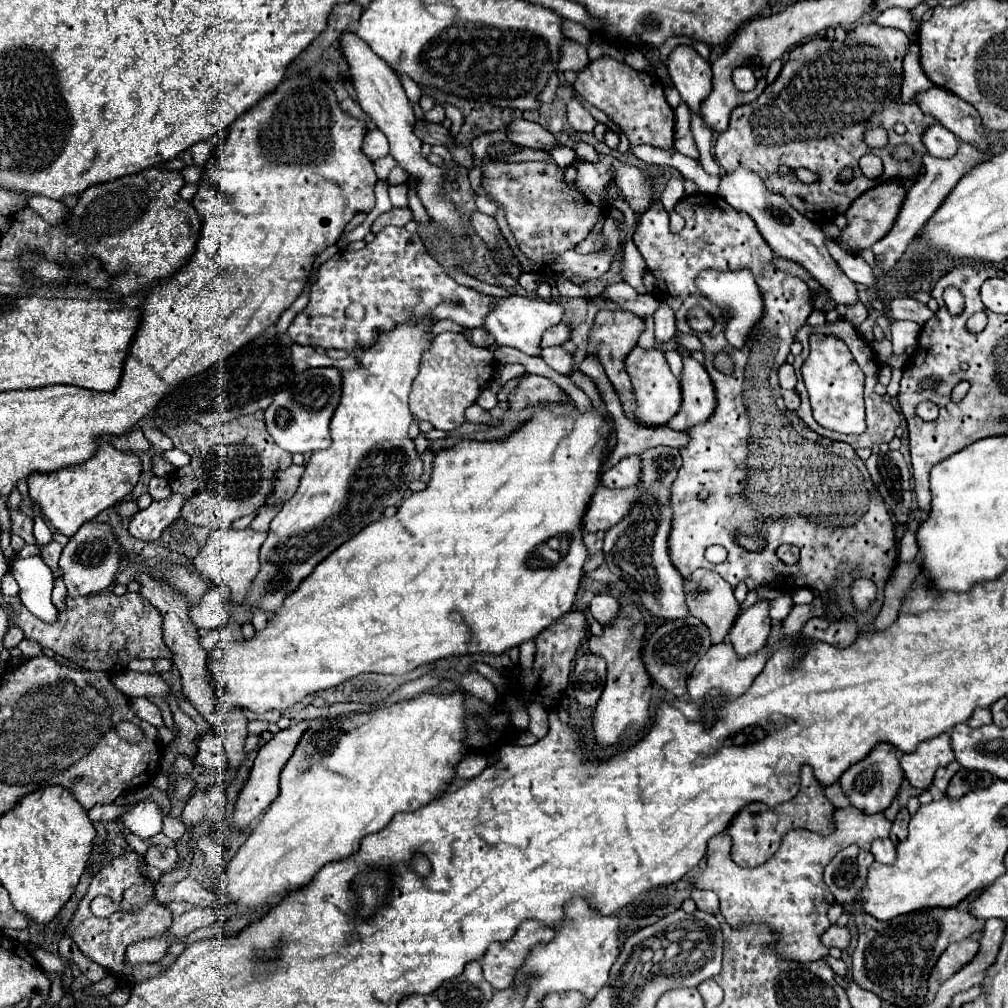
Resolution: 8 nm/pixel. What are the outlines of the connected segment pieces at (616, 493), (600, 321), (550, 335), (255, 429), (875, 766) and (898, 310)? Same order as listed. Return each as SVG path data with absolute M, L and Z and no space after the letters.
M596 487L592 499L588 503L588 511L582 519L584 533L592 531L608 531L614 523L618 523L632 509L638 497L638 487L628 489L606 489Z
M600 311L596 315L596 323L590 331L590 343L588 343L588 353L596 353L600 363L604 365L606 369L606 375L608 379L612 381L614 389L620 393L620 401L625 415L634 423L638 423L638 419L634 415L634 409L636 408L636 403L634 401L634 395L631 393L631 381L624 369L624 359L628 355L628 351L632 347L636 347L636 341L640 337L640 333L646 329L644 325L644 319L640 319L638 315L630 313L630 311Z
M566 323L554 325L554 327L550 327L550 329L544 331L544 335L542 335L542 343L540 343L540 345L542 345L542 347L560 345L560 343L564 343L564 341L570 339L570 333L572 333L572 329L570 329Z
M262 411L236 417L216 427L200 427L198 423L180 423L178 427L164 427L162 431L172 439L176 449L186 451L192 457L190 465L176 469L174 475L170 475L172 491L184 493L188 499L186 505L182 507L182 519L186 519L190 525L200 525L200 527L210 527L210 529L228 529L234 519L256 513L264 505L266 497L270 495L276 481L276 473L292 465L292 455L288 451L282 451L268 435Z
M880 743L866 759L852 765L840 777L840 787L856 809L864 811L866 815L874 815L874 813L882 813L884 809L888 809L888 805L896 797L902 781L904 781L904 773L902 773L900 761L896 757L896 749L888 743Z
M898 297L892 301L892 319L908 319L918 325L926 323L934 313L912 297Z

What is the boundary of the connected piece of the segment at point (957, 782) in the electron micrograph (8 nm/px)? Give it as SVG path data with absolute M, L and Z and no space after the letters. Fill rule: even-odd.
M960 769L954 779L948 785L946 795L952 799L958 799L966 795L972 789L986 789L994 781L994 775L988 771L970 771L970 769Z

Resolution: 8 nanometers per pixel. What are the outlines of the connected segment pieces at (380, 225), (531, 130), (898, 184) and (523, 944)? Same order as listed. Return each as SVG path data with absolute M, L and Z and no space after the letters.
M394 207L388 213L382 213L374 223L372 223L372 233L382 231L388 225L396 225L396 227L404 227L408 221L412 221L412 211L408 207Z
M518 119L508 127L508 139L520 147L530 147L530 149L538 149L538 151L550 151L554 149L558 143L558 139L546 131L544 127L540 127L538 123L532 121L524 121Z
M886 181L866 193L862 193L852 205L850 209L846 211L846 219L848 219L848 225L840 231L840 235L836 237L836 243L840 241L840 245L844 247L844 251L852 251L852 253L858 253L862 249L870 249L876 241L880 241L888 231L890 227L894 225L898 213L900 213L900 207L902 207L902 199L906 195L910 187L910 181Z
M524 921L510 941L496 941L488 947L486 955L480 959L484 979L494 989L510 987L532 947L538 943L548 943L554 935L554 929L544 927L538 921Z

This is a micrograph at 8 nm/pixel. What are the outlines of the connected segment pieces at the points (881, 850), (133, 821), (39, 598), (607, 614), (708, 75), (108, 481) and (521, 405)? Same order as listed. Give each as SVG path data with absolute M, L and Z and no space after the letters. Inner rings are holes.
M874 839L872 847L870 847L870 853L880 863L892 863L896 859L896 847L890 839Z
M140 801L132 809L120 815L122 825L138 835L140 839L150 839L162 831L162 811L152 801Z
M38 555L28 559L14 559L10 571L20 587L20 599L24 607L46 623L56 621L56 607L50 601L54 577L42 557Z
M606 593L594 595L594 599L590 601L590 613L598 623L610 623L618 613L618 599Z
M686 45L676 47L668 61L672 85L682 95L682 101L690 107L692 113L700 115L702 101L712 93L712 69L710 65Z
M100 439L100 447L86 463L50 473L32 473L28 477L28 491L30 497L40 503L42 515L50 521L50 525L66 537L72 537L86 521L94 519L100 511L116 505L126 495L130 495L140 479L140 471L142 461L138 455L118 451L106 439Z
M522 375L520 383L508 393L508 407L512 411L522 411L526 407L542 403L566 403L570 397L550 379L542 375Z

